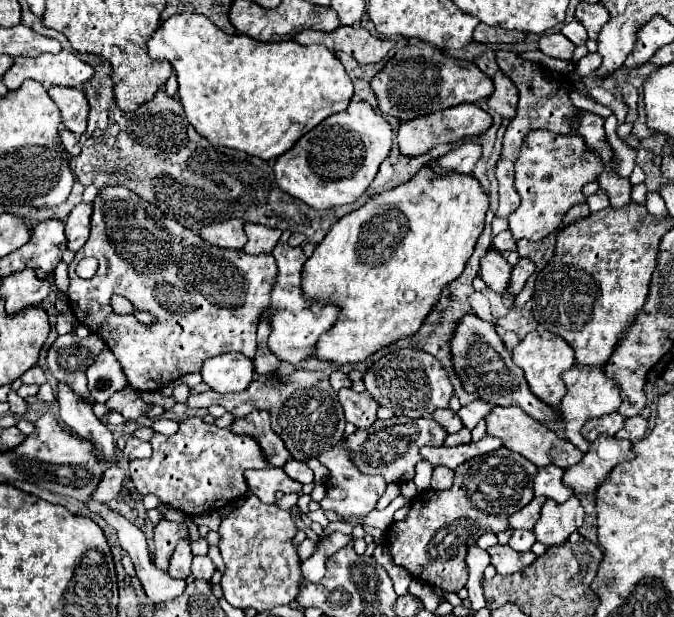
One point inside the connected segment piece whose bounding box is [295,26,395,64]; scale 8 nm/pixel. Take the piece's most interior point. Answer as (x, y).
(360, 43)

